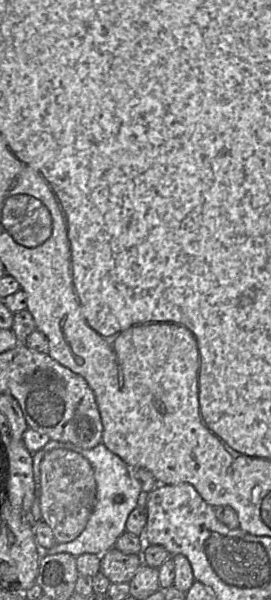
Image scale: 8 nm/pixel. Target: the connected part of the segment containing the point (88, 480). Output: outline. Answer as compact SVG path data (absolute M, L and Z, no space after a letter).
M55 449L40 463L39 506L41 519L52 530L56 544L75 540L85 529L96 499L96 481L90 462L81 454Z

